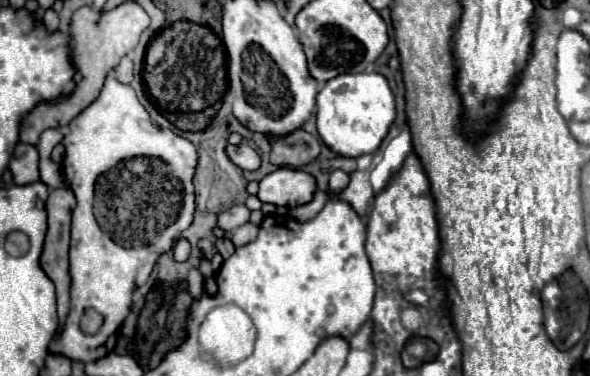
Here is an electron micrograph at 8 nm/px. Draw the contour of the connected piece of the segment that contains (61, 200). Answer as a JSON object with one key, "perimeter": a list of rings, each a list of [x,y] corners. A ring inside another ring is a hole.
{"perimeter":[[[68,187],[52,189],[50,197],[46,201],[48,211],[48,231],[44,239],[44,249],[40,255],[40,267],[42,271],[52,279],[56,285],[56,297],[58,297],[58,319],[64,321],[68,315],[68,301],[70,301],[70,263],[68,263],[68,249],[70,249],[70,215],[76,207],[76,197]]]}

